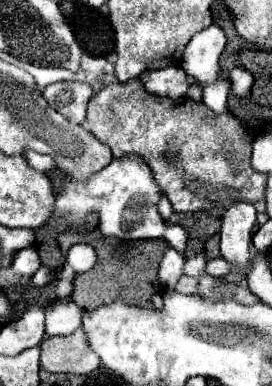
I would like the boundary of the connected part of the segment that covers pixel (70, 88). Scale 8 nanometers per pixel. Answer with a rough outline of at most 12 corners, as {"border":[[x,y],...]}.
{"border":[[62,81],[42,95],[52,109],[80,125],[94,95],[88,83]]}

